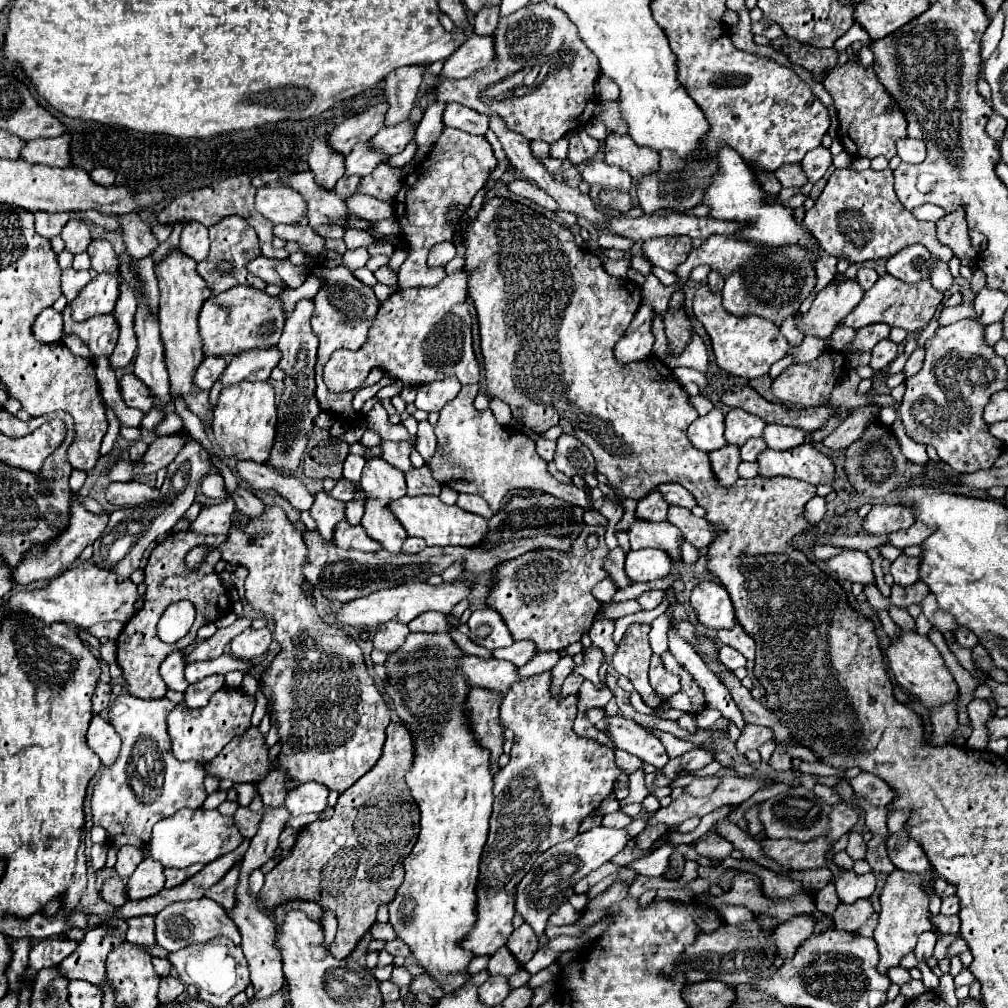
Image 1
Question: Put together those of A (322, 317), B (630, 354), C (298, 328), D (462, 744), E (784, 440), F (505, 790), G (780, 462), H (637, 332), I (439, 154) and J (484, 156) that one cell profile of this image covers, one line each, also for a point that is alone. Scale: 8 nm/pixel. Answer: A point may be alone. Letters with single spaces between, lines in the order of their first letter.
A
B H
C
D
E
F
G
I J

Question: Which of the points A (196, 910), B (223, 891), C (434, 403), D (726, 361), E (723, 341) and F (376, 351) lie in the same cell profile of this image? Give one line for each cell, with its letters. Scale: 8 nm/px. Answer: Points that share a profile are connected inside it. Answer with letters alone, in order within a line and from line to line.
A
B
C
D E
F

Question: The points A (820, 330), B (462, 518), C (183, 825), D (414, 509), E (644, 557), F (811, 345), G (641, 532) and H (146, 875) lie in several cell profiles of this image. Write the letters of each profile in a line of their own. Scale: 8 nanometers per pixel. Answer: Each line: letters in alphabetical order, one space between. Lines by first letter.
A
B D
C
E
F
G
H

